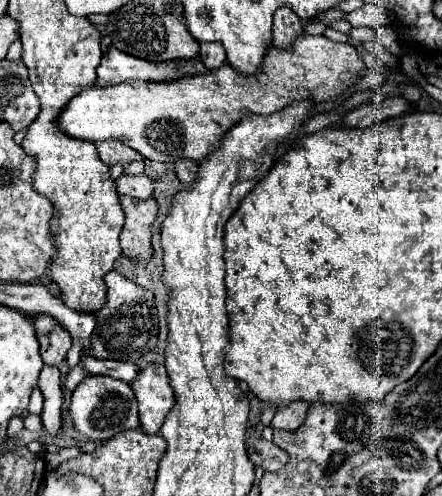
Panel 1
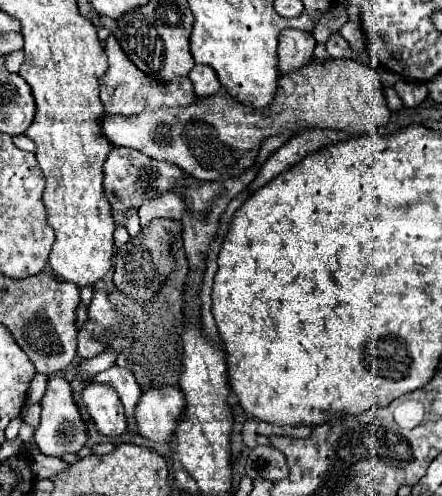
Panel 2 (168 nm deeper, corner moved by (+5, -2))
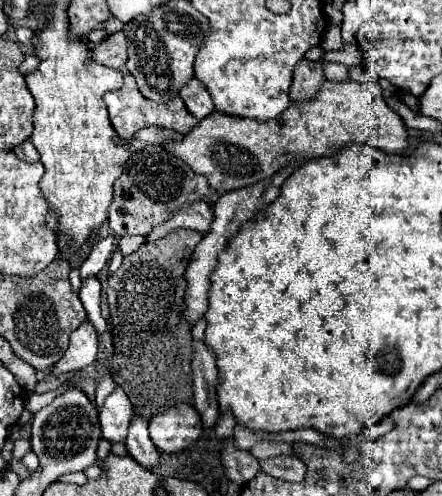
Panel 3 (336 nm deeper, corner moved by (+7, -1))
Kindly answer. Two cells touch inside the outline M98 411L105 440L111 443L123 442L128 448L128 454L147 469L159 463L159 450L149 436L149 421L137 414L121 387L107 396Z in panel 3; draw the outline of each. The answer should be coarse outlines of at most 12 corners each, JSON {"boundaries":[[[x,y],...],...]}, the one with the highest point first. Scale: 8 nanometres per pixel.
{"boundaries":[[[121,387],[98,411],[103,438],[125,442],[134,409]],[[134,410],[125,435],[127,452],[147,469],[159,463],[149,421]]]}

